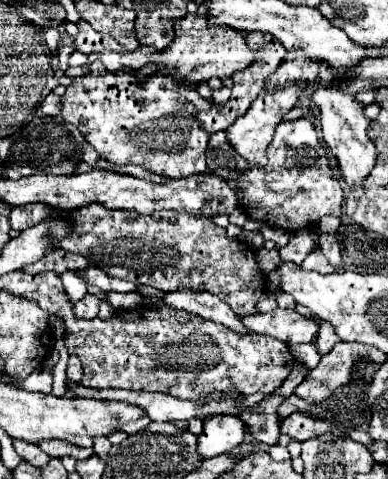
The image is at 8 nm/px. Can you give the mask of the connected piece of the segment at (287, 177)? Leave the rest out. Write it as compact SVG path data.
M309 119L281 121L267 149L267 165L249 169L237 179L245 191L243 211L247 217L285 231L313 227L325 215L341 217L345 193L325 153L327 149L315 137L315 127Z

